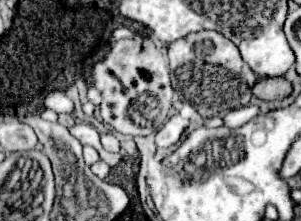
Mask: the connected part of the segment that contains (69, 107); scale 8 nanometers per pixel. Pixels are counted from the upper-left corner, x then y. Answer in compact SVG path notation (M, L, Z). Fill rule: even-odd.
M52 90L52 92L48 92L46 96L44 96L44 100L42 100L42 106L44 108L50 108L50 110L54 110L54 112L72 112L74 110L74 104L72 104L72 100L70 98L66 98L66 94L62 92L62 90Z

